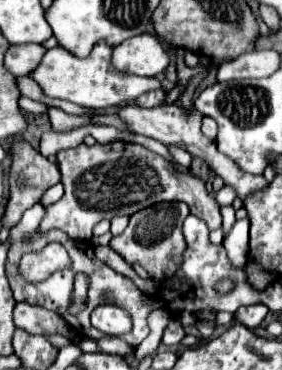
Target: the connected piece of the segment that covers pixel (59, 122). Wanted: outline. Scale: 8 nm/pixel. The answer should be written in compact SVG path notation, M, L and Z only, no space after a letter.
M49 108L47 116L51 120L53 130L57 130L57 132L65 132L65 130L71 130L71 128L77 128L77 126L91 124L89 116L71 116L71 114L65 114L59 108Z

